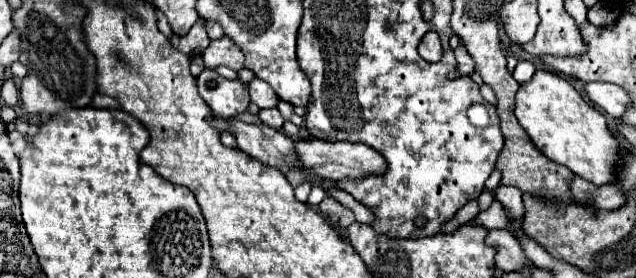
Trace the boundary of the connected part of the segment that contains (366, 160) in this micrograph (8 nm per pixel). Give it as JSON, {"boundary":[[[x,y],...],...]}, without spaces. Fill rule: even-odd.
{"boundary":[[[296,139],[294,145],[296,145],[296,157],[300,157],[300,165],[296,165],[296,169],[290,169],[286,175],[292,187],[312,181],[312,177],[340,181],[344,177],[352,179],[352,177],[366,177],[372,173],[384,173],[386,169],[384,157],[364,143],[350,143],[350,141],[330,143],[330,141],[318,141],[318,139],[308,139],[308,141]]]}

